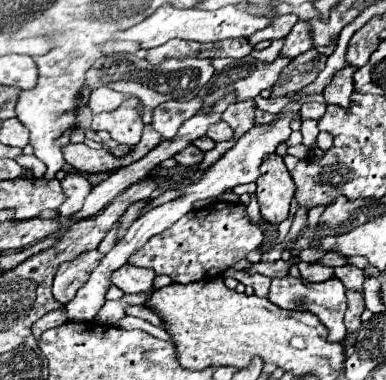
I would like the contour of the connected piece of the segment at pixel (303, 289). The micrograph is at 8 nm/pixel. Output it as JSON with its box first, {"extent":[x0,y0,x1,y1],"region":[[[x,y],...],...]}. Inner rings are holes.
{"extent":[266,277,346,343],"region":[[[280,277],[272,279],[270,291],[266,295],[274,305],[282,309],[302,309],[308,313],[314,313],[326,327],[328,337],[334,343],[342,343],[346,339],[346,327],[344,327],[344,311],[346,311],[346,289],[338,277],[330,277],[322,283],[310,283],[302,277]]]}

